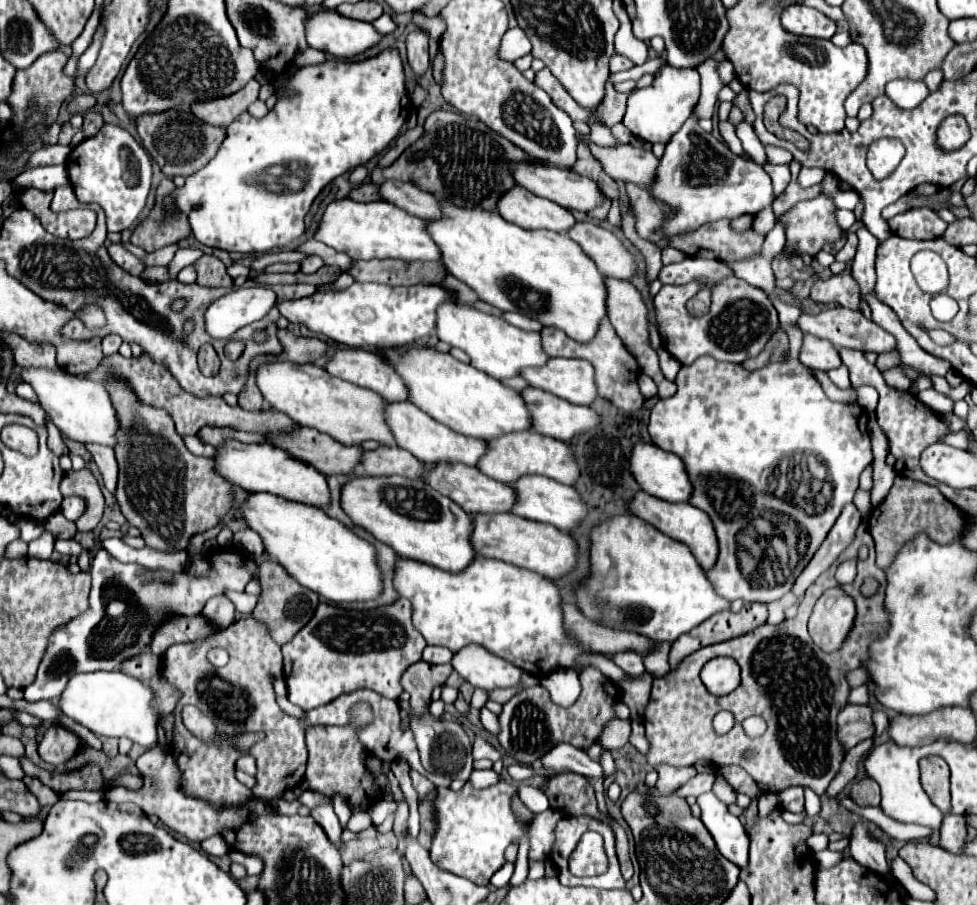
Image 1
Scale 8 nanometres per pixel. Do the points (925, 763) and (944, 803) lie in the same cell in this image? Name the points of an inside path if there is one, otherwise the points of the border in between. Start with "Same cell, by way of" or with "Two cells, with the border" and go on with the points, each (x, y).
Same cell, by way of (935, 783)

